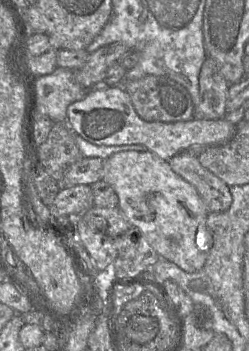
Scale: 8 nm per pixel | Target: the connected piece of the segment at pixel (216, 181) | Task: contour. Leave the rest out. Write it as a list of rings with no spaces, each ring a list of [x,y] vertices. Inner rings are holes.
[[[180,152],[169,159],[172,170],[193,185],[205,203],[208,213],[230,208],[232,196],[229,186],[199,162],[198,155]]]

